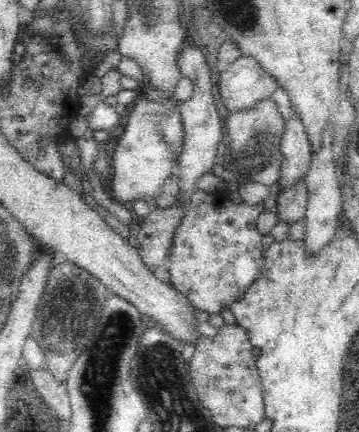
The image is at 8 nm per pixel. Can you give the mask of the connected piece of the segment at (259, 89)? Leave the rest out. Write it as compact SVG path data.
M240 56L220 72L218 90L229 114L250 110L258 100L268 98L278 87L261 64L251 56Z

